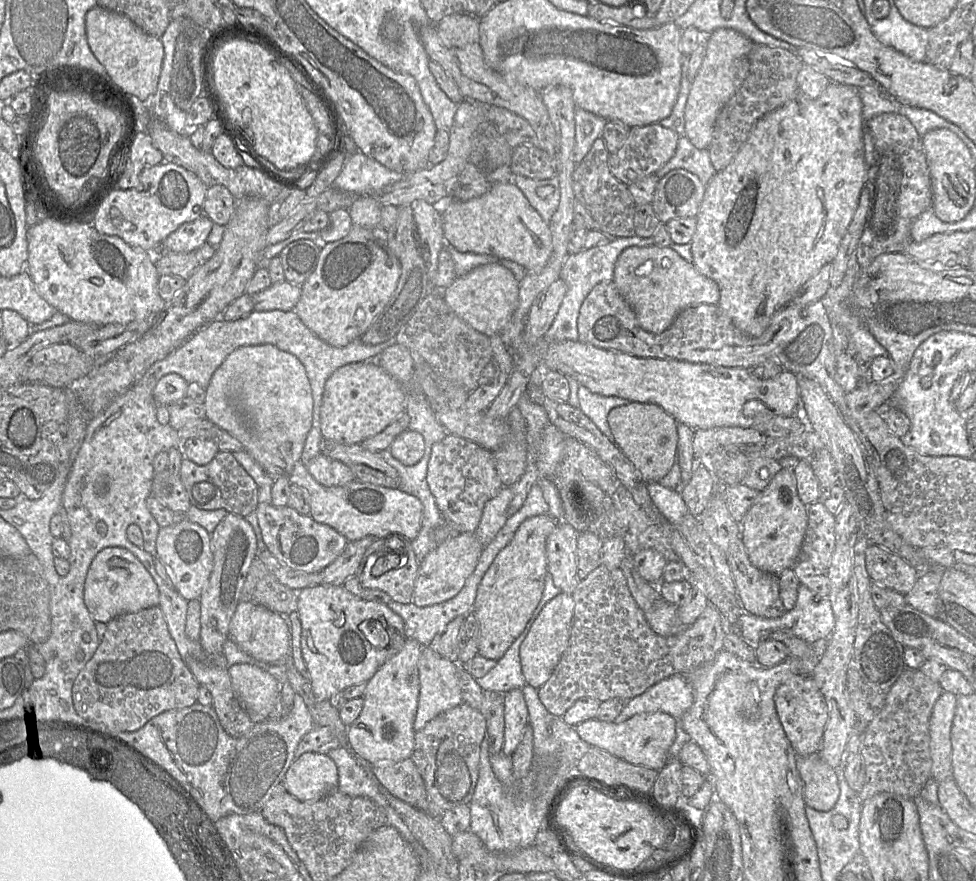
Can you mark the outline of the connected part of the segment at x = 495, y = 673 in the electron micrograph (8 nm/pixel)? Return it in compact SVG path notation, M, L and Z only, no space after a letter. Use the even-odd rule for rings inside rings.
M528 622L524 631L497 661L496 665L485 676L476 679L476 682L483 691L506 694L513 689L522 689L527 685L522 673L519 650L532 623L533 622Z

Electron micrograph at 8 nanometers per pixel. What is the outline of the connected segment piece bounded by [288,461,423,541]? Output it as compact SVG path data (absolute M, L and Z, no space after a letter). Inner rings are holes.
M297 462L288 476L290 483L305 488L310 495L310 513L316 522L326 524L342 534L348 541L364 537L386 538L399 535L414 540L421 528L423 504L415 496L401 490L363 483L358 480L345 486L325 487L308 472L306 465Z

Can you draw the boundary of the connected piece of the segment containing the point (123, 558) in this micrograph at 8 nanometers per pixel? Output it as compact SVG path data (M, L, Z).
M106 547L92 560L84 583L84 603L94 621L108 623L113 618L159 605L159 591L147 569L129 550Z

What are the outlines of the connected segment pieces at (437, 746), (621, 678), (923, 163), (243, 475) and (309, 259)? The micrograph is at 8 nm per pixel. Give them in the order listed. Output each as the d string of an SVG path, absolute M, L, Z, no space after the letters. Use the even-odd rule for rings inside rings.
M464 702L436 716L415 732L411 759L425 783L427 815L440 818L449 809L470 805L479 777L480 748L486 734L484 716Z
M600 565L579 581L571 596L575 606L569 644L550 678L538 689L540 701L554 717L562 717L578 699L584 697L591 697L600 702L612 698L624 701L632 699L663 679L677 674L687 675L710 663L723 649L726 622L711 604L708 604L692 625L681 632L667 637L656 634L633 599L620 568Z
M883 113L867 122L875 147L876 163L868 168L871 202L866 225L856 250L860 270L879 255L901 253L911 241L913 222L932 205L929 168L922 145L912 123L898 113Z
M218 451L205 465L197 465L185 456L181 462L180 479L191 505L203 510L225 509L242 517L256 511L258 487L253 478L228 451Z
M298 239L285 246L278 255L285 280L301 286L315 270L320 251L309 239Z

